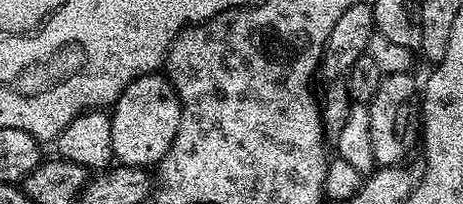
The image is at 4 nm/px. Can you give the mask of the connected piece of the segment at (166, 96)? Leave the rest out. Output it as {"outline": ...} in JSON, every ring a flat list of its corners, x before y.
{"outline":[[167,75,139,76,111,105,113,157,121,164,135,168,159,165,160,159,170,150,174,134,178,134,180,99]]}

